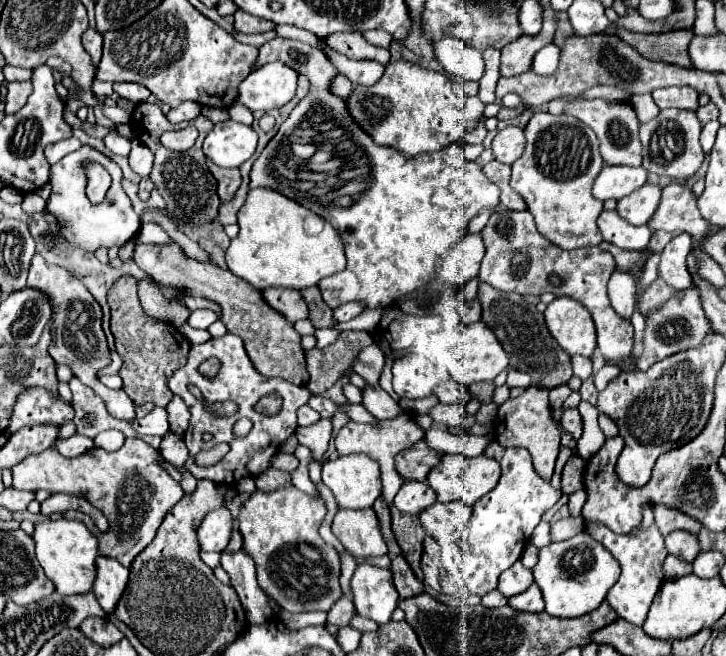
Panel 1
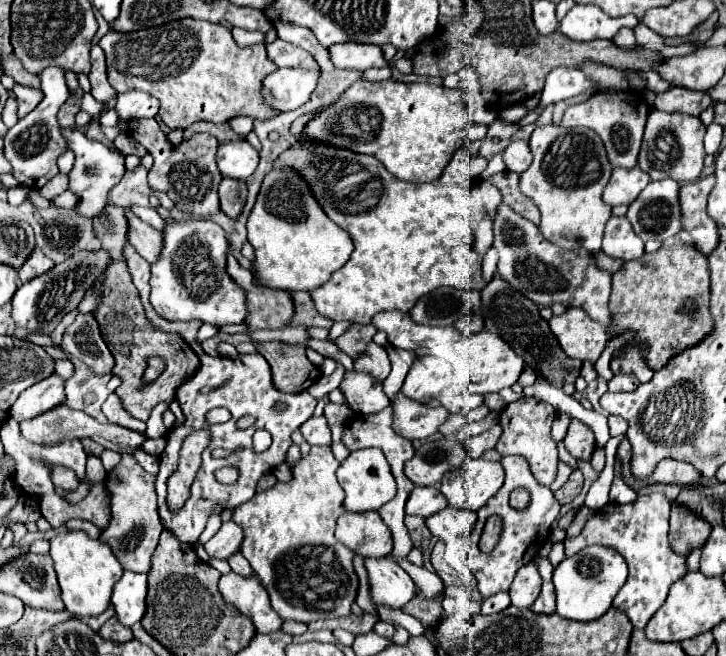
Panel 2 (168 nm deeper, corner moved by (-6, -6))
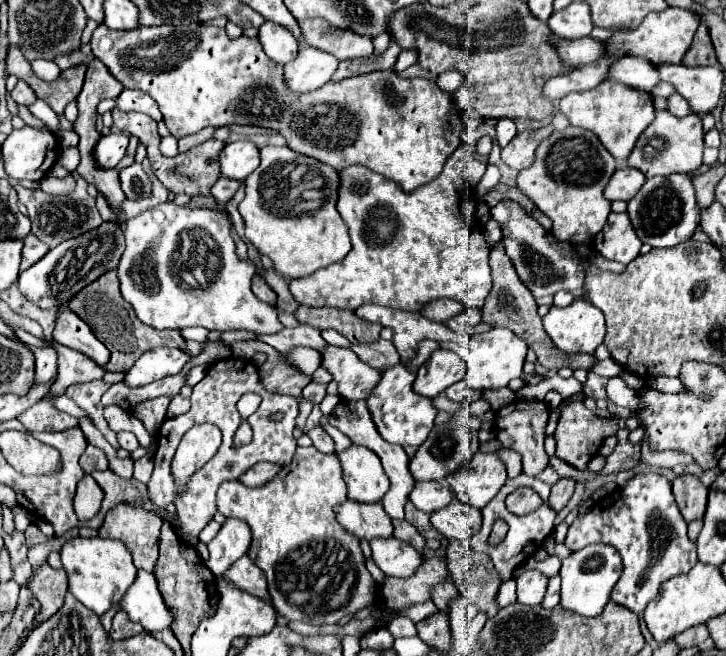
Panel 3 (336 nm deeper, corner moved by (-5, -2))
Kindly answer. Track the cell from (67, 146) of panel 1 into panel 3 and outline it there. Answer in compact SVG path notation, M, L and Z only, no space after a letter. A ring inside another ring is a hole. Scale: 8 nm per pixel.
M62 148L60 152L58 152L58 162L64 166L64 168L68 168L70 172L74 172L76 170L76 166L78 166L78 150L76 148Z

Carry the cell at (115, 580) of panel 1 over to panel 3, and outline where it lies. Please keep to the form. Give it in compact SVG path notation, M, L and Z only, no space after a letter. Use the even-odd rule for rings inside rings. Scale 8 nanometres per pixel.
M138 570L134 584L128 588L120 606L128 612L130 620L142 624L146 632L166 630L174 622L174 614L166 606L156 578L144 570Z

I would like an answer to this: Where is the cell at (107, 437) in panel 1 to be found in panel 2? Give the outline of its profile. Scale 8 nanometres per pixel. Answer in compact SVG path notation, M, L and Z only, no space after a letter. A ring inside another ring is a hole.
M103 450L103 454L101 454L101 460L103 460L103 466L105 466L105 470L111 470L113 466L117 466L117 464L119 464L119 460L121 460L121 454L119 454L117 450Z

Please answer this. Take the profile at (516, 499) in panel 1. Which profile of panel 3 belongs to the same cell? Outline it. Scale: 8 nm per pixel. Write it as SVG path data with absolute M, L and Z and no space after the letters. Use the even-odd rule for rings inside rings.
M520 474L518 478L508 480L508 482L502 486L502 492L498 492L498 496L494 496L494 500L482 510L482 518L484 518L484 520L482 520L482 528L480 528L478 534L472 536L470 546L472 546L472 550L476 550L476 552L486 552L486 554L492 558L494 568L496 568L496 572L502 576L502 580L510 580L512 574L514 574L514 570L520 568L528 558L532 558L532 554L534 554L534 552L542 546L542 542L550 536L550 532L552 532L552 528L554 528L556 512L548 506L548 494L550 494L550 486L548 486L548 484L540 482L538 478L530 478L530 476L526 476L526 474ZM520 486L530 486L530 488L542 498L542 502L544 502L538 510L534 510L534 512L526 514L526 516L516 516L516 514L508 512L508 508L506 508L506 504L504 504L506 496L508 496L510 492L514 492L516 488L520 488ZM494 518L502 518L502 520L510 526L508 536L506 536L504 542L498 544L498 546L490 546L490 544L488 544L488 536L490 536L490 530L492 530Z

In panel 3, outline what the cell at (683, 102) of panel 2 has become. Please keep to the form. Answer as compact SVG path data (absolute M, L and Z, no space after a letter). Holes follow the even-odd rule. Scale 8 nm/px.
M676 92L676 94L672 94L672 96L668 98L668 112L674 114L674 116L678 116L678 118L682 118L682 116L690 114L690 108L688 108L686 100Z

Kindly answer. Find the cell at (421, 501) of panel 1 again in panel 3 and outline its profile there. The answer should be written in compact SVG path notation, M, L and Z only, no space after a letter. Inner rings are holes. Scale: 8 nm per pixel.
M416 480L416 486L410 494L412 504L422 512L432 512L448 506L452 502L454 494L450 490L450 486L444 480Z

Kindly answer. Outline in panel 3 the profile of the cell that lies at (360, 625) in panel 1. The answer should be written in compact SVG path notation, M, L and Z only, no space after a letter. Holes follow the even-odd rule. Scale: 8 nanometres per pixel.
M406 616L394 618L392 624L388 626L388 630L390 630L390 634L392 634L394 638L400 638L400 636L416 636L416 626L414 626L414 622L412 622L410 618L406 618Z

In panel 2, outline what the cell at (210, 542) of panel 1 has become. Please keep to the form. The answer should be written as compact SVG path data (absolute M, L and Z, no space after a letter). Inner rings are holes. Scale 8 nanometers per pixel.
M223 522L219 532L205 544L205 550L211 558L221 558L227 560L227 556L239 552L243 542L243 530L233 522Z

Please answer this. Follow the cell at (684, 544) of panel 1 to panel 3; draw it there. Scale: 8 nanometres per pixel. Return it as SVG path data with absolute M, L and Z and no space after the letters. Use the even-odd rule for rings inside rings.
M686 474L686 476L676 476L672 482L676 504L684 516L686 522L702 518L702 512L706 512L706 492L708 488L700 482L698 476Z

